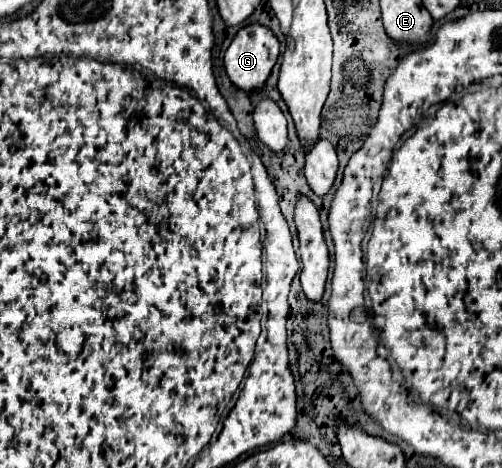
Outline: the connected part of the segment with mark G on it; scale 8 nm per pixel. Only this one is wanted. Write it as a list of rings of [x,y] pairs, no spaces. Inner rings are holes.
[[[253,23],[253,25],[243,27],[235,35],[233,43],[229,45],[229,49],[225,53],[225,71],[227,71],[231,83],[237,89],[247,91],[247,93],[261,91],[265,87],[265,81],[271,75],[273,65],[277,63],[277,57],[279,57],[279,41],[277,41],[277,37],[267,27]]]

